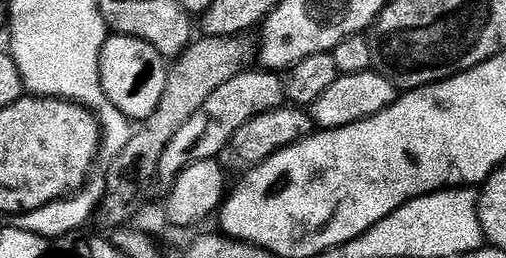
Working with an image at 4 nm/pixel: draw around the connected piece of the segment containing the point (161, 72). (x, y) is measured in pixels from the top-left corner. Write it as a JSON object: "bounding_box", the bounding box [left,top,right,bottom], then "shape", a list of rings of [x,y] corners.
{"bounding_box":[99,33,169,124],"shape":[[[110,33],[103,44],[99,68],[103,92],[107,100],[115,104],[118,114],[123,114],[134,123],[140,124],[151,116],[151,112],[155,112],[155,108],[159,108],[159,100],[163,100],[163,88],[167,88],[169,66],[164,56],[151,44],[147,44],[147,40],[139,40],[135,36],[126,34]]]}

